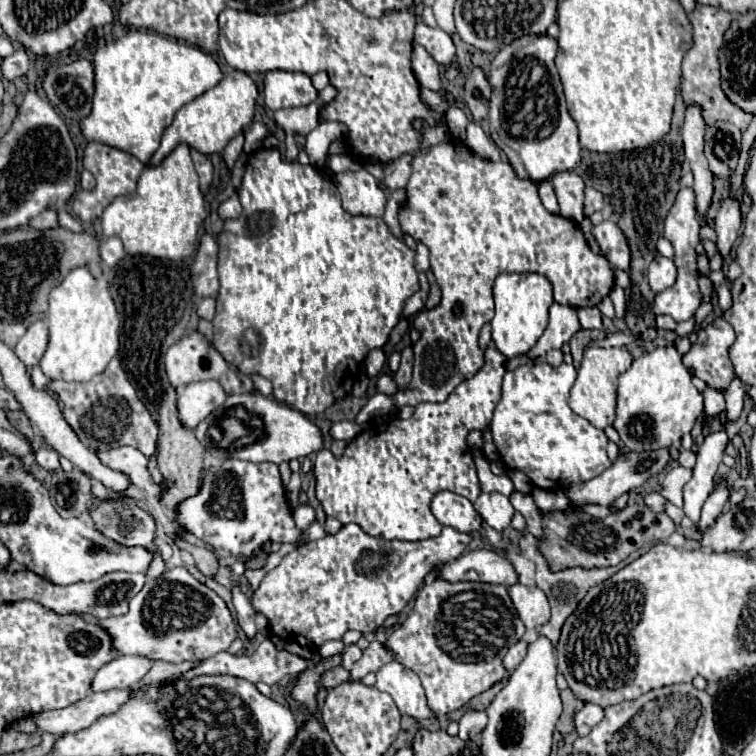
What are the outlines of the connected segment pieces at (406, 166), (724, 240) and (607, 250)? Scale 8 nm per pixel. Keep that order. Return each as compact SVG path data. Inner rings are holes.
M404 155L402 159L394 161L392 165L388 165L384 169L384 179L380 183L380 187L384 191L396 191L396 189L404 189L406 183L410 179L410 155Z
M728 197L722 203L722 209L716 215L716 235L718 235L718 251L726 257L732 249L732 243L736 241L742 227L742 211L740 201L736 197Z
M602 221L600 225L592 227L592 235L602 251L602 255L610 261L612 267L630 271L630 245L628 237L624 231L612 223L612 221Z

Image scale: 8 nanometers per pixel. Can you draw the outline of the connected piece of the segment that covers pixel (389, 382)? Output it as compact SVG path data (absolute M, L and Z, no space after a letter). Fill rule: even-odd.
M382 375L376 385L378 385L378 391L382 391L384 395L394 395L396 389L398 389L396 383L394 383L394 379L390 375Z

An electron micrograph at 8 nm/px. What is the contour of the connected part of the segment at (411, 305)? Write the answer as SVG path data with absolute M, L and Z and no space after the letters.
M420 273L420 291L414 293L414 295L406 301L404 317L412 317L412 315L416 315L416 313L424 307L426 299L428 299L428 281L426 281L426 275Z

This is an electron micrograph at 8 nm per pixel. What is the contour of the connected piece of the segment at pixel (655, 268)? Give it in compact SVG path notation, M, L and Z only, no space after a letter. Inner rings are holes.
M656 255L654 261L650 263L648 269L648 283L652 287L652 291L664 291L666 287L670 287L676 279L676 267L672 259L666 259L662 255Z

